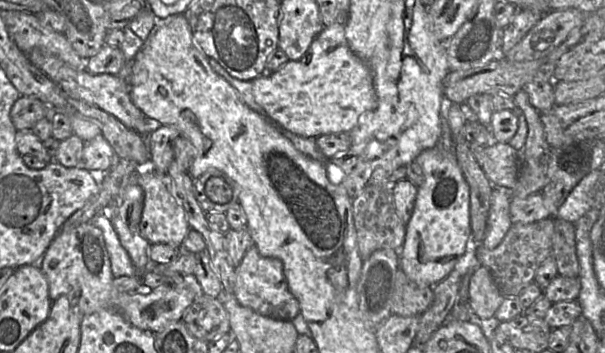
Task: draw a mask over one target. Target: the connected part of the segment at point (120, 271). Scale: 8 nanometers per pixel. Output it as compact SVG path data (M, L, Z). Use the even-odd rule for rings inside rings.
M100 212L89 222L98 227L103 233L114 278L137 276L138 271L133 265L129 254L122 246L111 220L107 218L103 212Z

